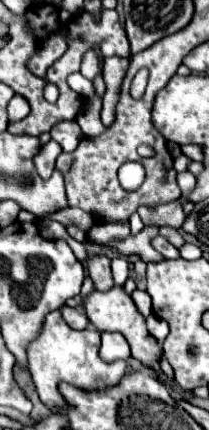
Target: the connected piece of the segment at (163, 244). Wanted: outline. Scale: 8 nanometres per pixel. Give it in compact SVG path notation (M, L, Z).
M161 235L153 237L153 239L151 239L151 245L153 245L163 257L167 257L167 259L177 259L177 257L179 257L179 251L177 251L165 237L161 237Z

